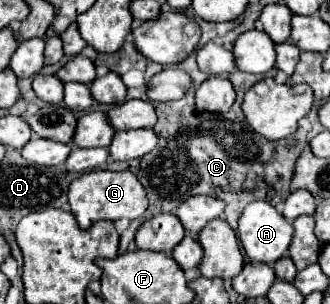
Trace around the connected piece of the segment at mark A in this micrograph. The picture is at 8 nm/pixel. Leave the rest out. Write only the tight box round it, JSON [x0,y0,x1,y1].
[238,201,292,265]

